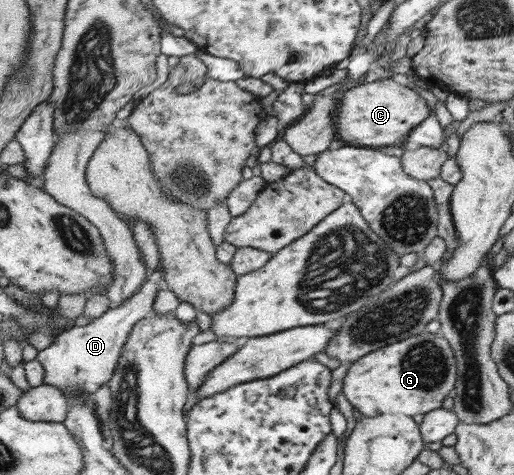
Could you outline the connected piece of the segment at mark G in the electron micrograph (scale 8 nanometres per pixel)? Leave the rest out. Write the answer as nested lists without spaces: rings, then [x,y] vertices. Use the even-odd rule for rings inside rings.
[[[425,331],[357,359],[343,379],[342,391],[360,417],[426,415],[436,411],[441,400],[453,390],[455,361],[455,353],[448,341],[438,333]]]

